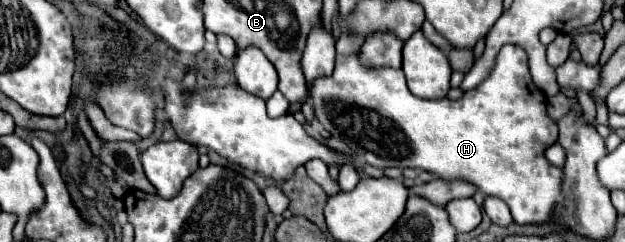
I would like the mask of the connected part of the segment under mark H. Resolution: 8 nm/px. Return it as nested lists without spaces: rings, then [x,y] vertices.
[[[507,44],[501,48],[499,56],[497,56],[497,64],[493,68],[493,72],[473,90],[467,90],[463,94],[463,98],[459,100],[423,100],[423,98],[417,98],[409,92],[407,88],[407,82],[405,82],[405,74],[403,70],[395,70],[395,68],[371,68],[371,66],[365,66],[361,64],[361,58],[359,58],[359,52],[355,54],[349,54],[349,56],[337,56],[337,62],[335,62],[335,70],[331,74],[331,78],[317,78],[311,82],[309,86],[309,100],[313,104],[313,110],[315,110],[315,116],[317,120],[323,124],[323,128],[343,140],[351,150],[357,152],[357,156],[363,156],[367,164],[371,166],[377,166],[377,168],[389,168],[389,166],[397,166],[397,168],[421,168],[421,170],[427,170],[427,172],[433,172],[437,174],[439,178],[445,178],[445,180],[455,180],[455,178],[463,178],[463,180],[469,180],[473,184],[477,184],[477,188],[483,192],[483,194],[495,194],[495,196],[501,196],[507,206],[511,208],[511,214],[513,214],[513,220],[517,224],[541,224],[541,222],[549,222],[551,220],[551,210],[553,210],[553,204],[557,204],[557,200],[561,200],[561,168],[555,168],[547,162],[545,158],[545,148],[549,144],[553,144],[557,140],[557,124],[547,116],[547,110],[545,110],[545,94],[535,86],[529,70],[527,70],[527,52],[517,46],[517,44]]]

